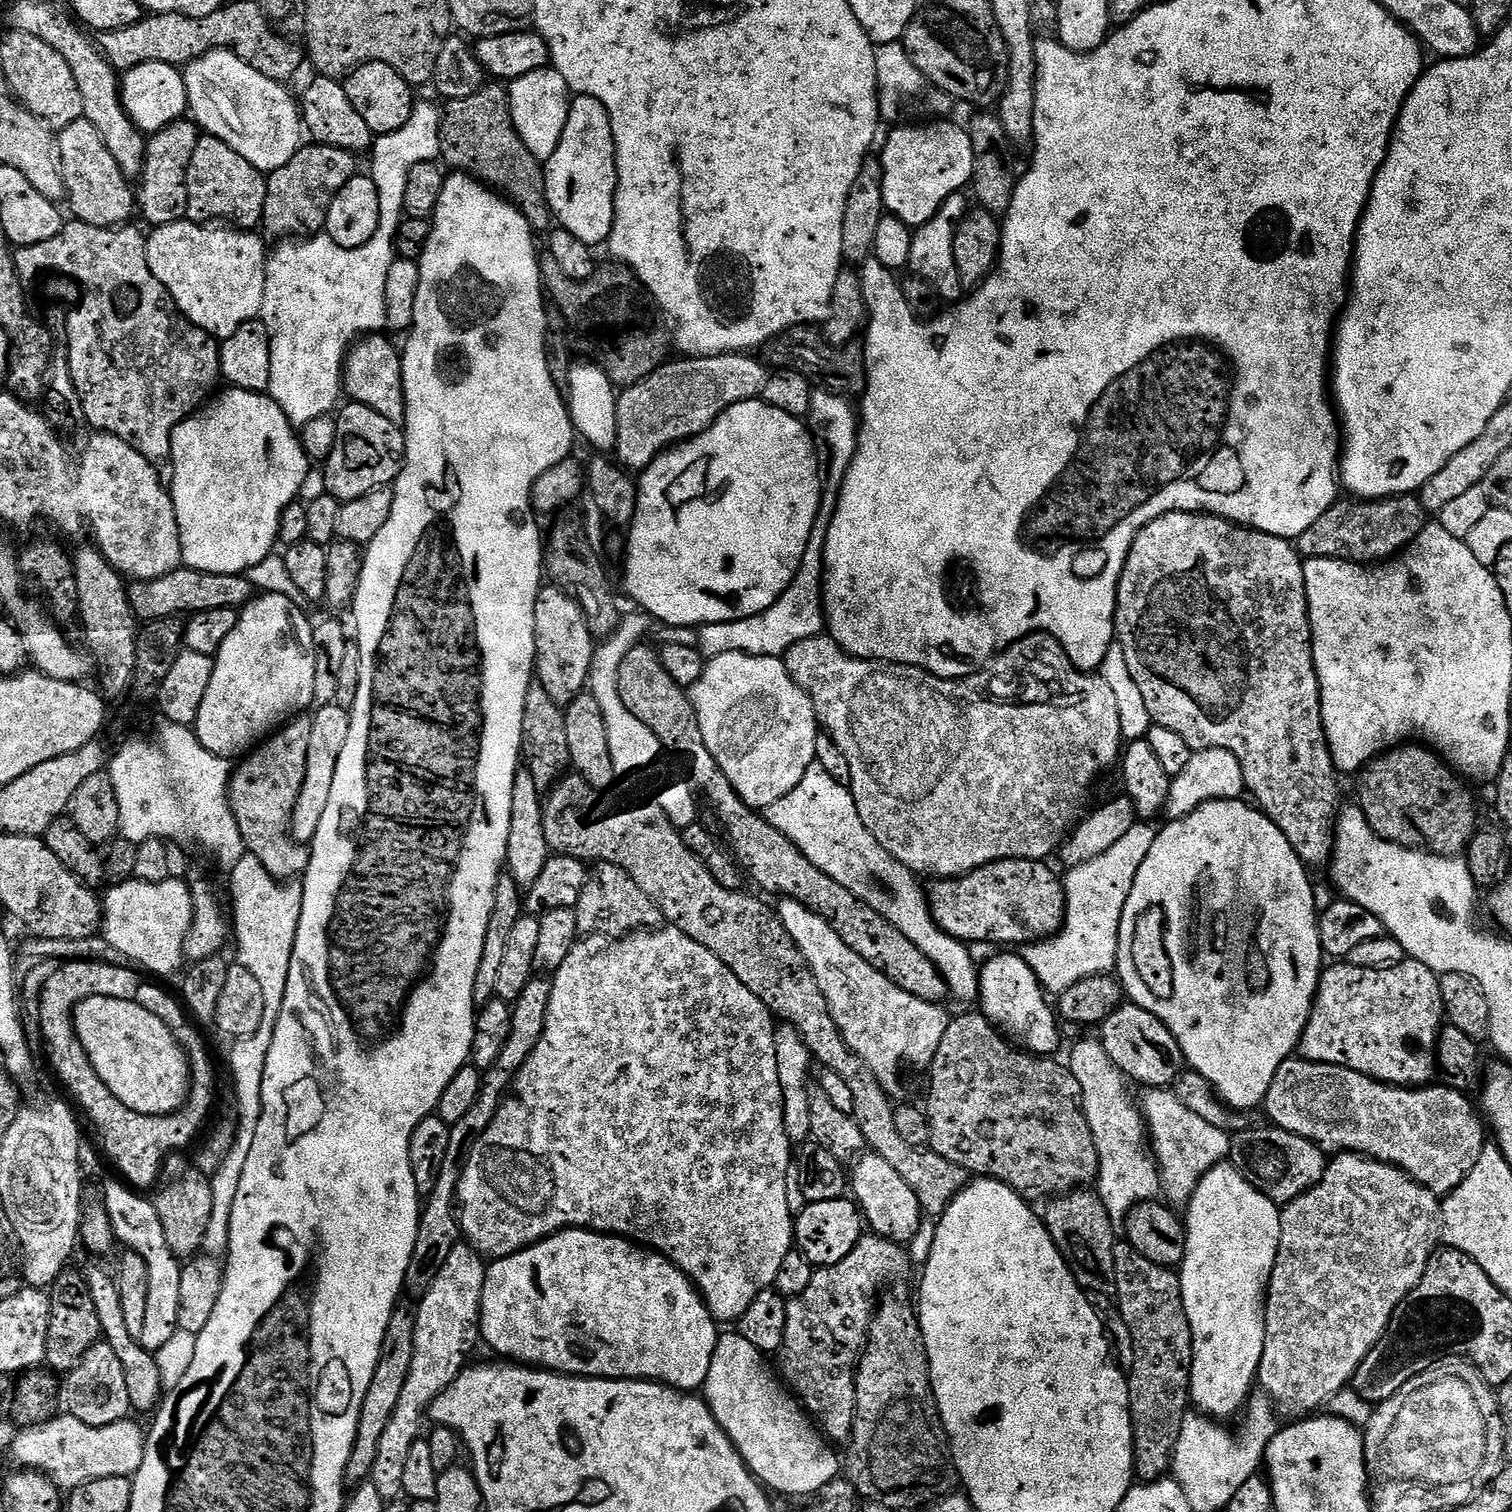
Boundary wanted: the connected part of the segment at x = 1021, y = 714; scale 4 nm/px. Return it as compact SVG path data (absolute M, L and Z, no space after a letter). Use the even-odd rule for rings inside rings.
M821 634L806 638L790 646L782 656L786 670L794 678L794 682L814 702L816 723L821 729L828 731L830 739L836 743L838 751L844 755L848 763L848 776L852 797L858 806L858 814L862 822L866 822L866 830L898 861L904 863L913 872L927 878L955 878L964 876L976 868L993 864L999 860L1042 860L1047 861L1048 855L1055 853L1068 839L1073 828L1080 823L1089 807L1088 799L1092 796L1092 787L1096 779L1122 756L1122 721L1118 718L1118 702L1114 694L1102 694L1104 712L1096 722L1064 722L1064 690L1056 686L1056 702L1040 704L1028 702L1024 708L1006 708L994 706L990 702L988 690L960 688L960 680L951 680L927 672L925 668L909 664L888 664L885 660L860 660L856 656L844 652L834 642L832 637Z

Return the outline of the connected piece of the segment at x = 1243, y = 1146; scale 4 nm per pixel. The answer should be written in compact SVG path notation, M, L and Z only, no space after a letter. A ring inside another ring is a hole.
M1251 1126L1244 1132L1235 1133L1232 1136L1230 1162L1258 1191L1266 1194L1266 1198L1283 1206L1322 1182L1322 1174L1328 1169L1329 1157L1325 1149L1307 1135L1299 1136L1275 1126L1267 1127Z

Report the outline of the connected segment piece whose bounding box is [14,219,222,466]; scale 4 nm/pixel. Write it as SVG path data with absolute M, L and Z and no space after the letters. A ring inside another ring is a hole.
M73 219L65 223L64 229L50 242L38 242L34 246L16 248L16 273L22 282L25 293L29 297L44 295L44 300L56 312L64 315L64 336L68 339L66 351L69 360L69 370L72 372L73 384L81 398L81 405L84 407L84 420L96 432L107 432L110 436L122 438L134 450L138 450L152 464L157 466L167 465L172 458L172 431L177 424L181 424L187 416L197 411L213 395L212 387L221 383L220 375L220 344L216 337L206 330L202 330L197 324L191 322L180 313L172 295L154 278L154 274L148 265L148 241L145 233L140 233L133 226L121 226L119 228L99 228L84 224L81 220Z

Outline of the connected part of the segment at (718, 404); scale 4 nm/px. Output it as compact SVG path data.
M725 354L676 358L680 360L661 364L645 380L623 389L616 401L615 459L628 470L646 469L661 452L705 432L730 406L757 399L764 391L770 372L754 357Z

